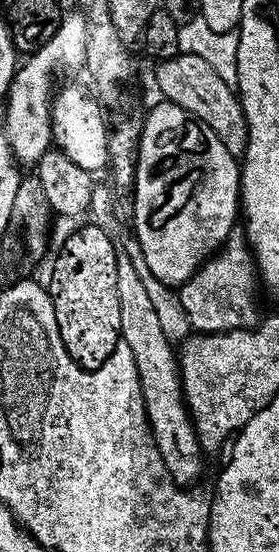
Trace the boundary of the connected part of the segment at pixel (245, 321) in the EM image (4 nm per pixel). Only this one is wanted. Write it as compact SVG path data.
M234 225L220 247L206 258L188 281L181 284L179 294L194 332L239 331L252 329L259 322L257 287L259 276L257 263L253 260L253 248L249 245L244 226Z

